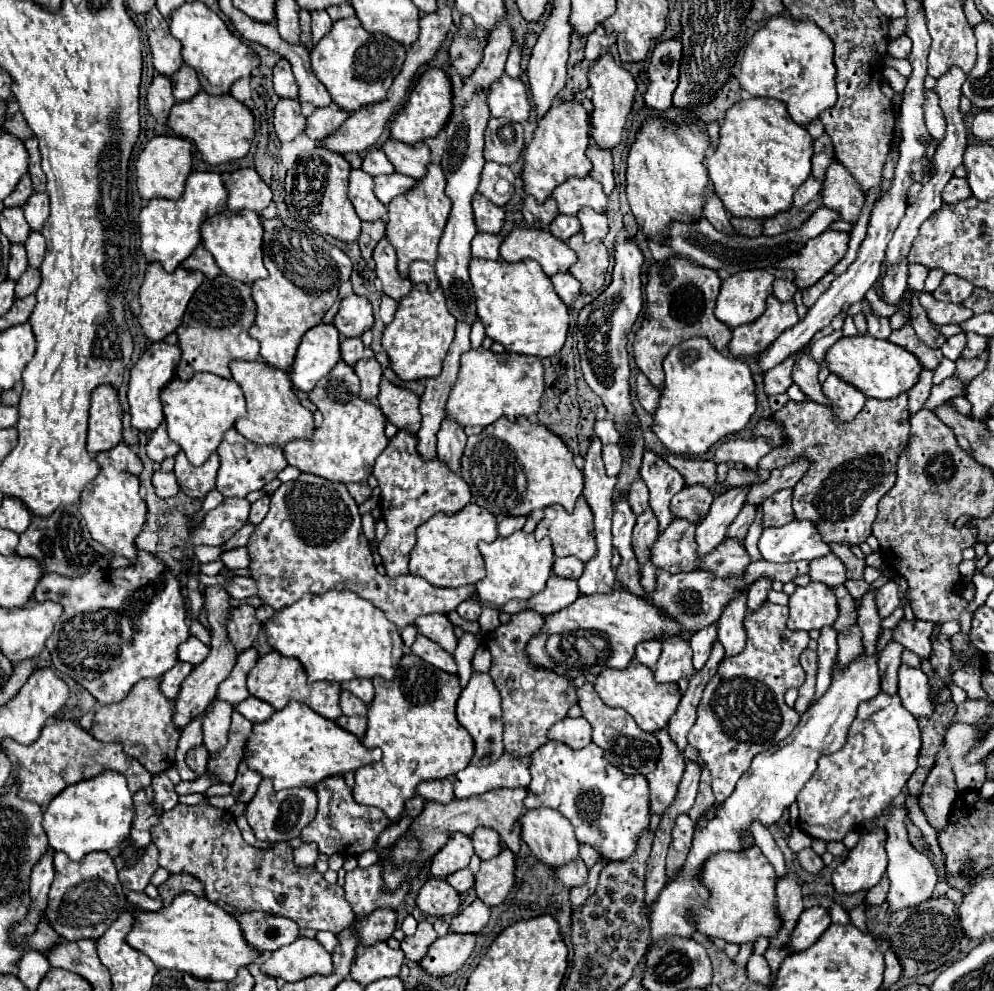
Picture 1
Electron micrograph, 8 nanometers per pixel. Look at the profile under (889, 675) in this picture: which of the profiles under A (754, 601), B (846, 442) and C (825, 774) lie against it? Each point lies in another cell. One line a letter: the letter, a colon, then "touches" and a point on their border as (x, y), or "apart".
A: apart
B: apart
C: touches (888, 694)

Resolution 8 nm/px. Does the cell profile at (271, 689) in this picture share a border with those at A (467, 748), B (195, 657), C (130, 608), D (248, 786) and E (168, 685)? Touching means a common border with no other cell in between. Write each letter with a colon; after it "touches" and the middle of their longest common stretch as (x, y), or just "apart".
A: touches (366, 727)
B: apart
C: apart
D: apart
E: apart

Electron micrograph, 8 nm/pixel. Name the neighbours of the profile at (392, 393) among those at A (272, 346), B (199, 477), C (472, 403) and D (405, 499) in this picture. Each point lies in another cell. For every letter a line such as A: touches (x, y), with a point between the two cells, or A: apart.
A: apart
B: apart
C: apart
D: touches (407, 431)

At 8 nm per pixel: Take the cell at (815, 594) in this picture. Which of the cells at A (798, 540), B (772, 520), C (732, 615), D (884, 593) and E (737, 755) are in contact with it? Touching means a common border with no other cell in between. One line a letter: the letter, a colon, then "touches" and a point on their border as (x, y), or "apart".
A: apart
B: apart
C: apart
D: apart
E: touches (787, 621)

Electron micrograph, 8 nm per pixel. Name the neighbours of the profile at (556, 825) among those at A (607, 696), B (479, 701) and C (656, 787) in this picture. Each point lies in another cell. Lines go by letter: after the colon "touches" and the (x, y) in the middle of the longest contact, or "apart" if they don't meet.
A: apart
B: apart
C: apart

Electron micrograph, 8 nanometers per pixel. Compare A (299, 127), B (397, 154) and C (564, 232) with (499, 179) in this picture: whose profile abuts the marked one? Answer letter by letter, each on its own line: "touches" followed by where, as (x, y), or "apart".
A: apart
B: apart
C: apart

